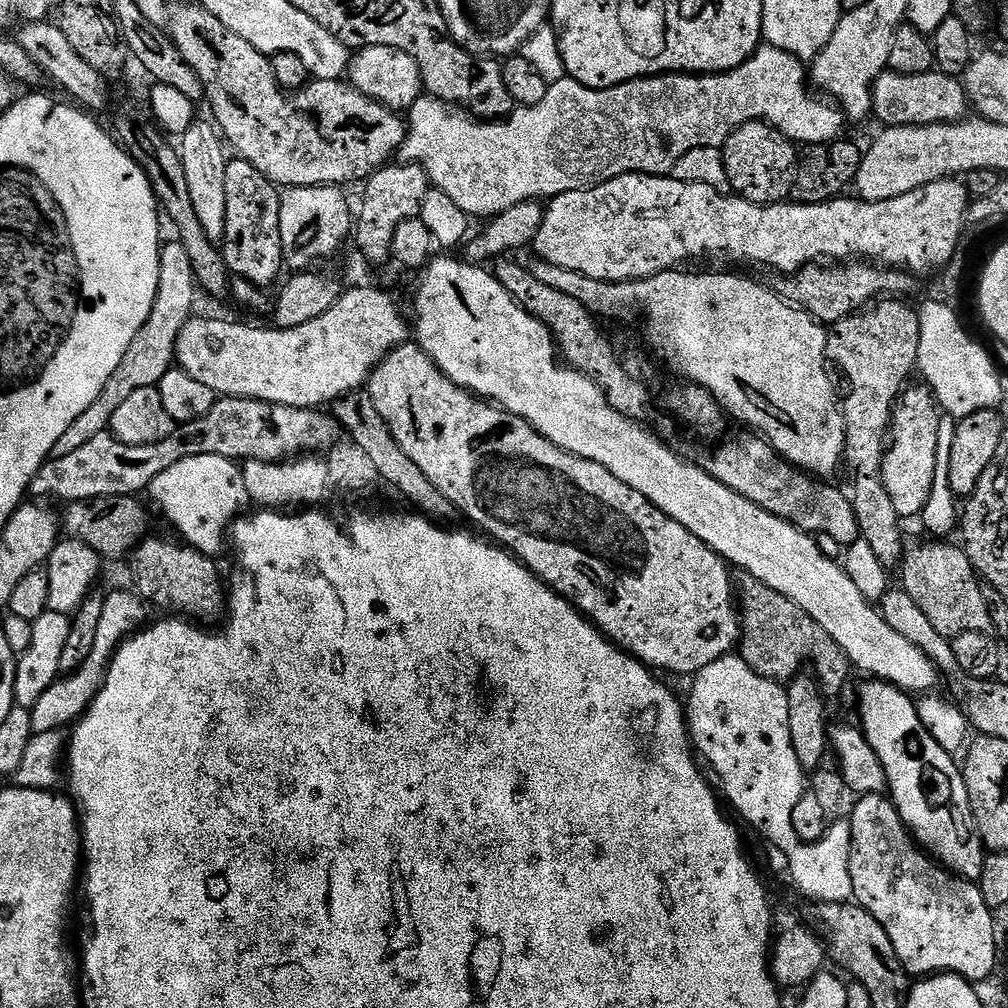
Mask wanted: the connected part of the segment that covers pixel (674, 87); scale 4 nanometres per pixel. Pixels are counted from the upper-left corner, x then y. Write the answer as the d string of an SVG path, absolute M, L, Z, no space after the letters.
M761 46L756 49L756 53L749 60L742 62L742 66L738 66L729 72L646 76L642 80L631 80L625 84L620 84L617 88L587 88L574 79L566 78L557 84L549 84L546 98L542 98L542 102L538 102L538 106L530 106L529 108L517 107L516 111L507 120L494 120L491 122L477 120L475 116L455 106L443 104L441 100L433 100L431 96L424 94L421 95L418 102L414 102L412 108L407 109L406 135L404 145L400 148L398 156L401 161L420 165L425 174L428 175L429 185L442 190L442 194L446 194L446 198L450 198L450 202L454 202L454 206L458 206L458 210L462 210L467 216L470 218L476 218L476 216L491 218L527 200L544 202L551 197L561 196L567 192L593 188L595 184L605 184L608 180L613 180L626 174L637 172L639 176L667 176L672 173L678 158L682 158L682 154L690 154L690 150L698 150L699 148L723 149L724 144L730 138L730 134L734 134L742 126L753 122L771 124L772 127L778 128L780 133L787 140L792 141L793 144L807 146L810 144L828 144L831 140L841 139L845 135L844 124L846 125L846 117L831 99L817 94L810 87L810 72L806 67L805 61L799 60L797 56L786 54L786 50Z

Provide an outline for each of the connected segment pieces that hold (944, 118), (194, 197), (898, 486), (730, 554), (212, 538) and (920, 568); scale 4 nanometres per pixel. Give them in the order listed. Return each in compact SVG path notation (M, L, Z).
M885 70L872 87L872 110L875 119L881 120L881 125L901 128L902 126L922 126L923 124L955 124L969 115L970 105L968 96L964 93L963 83L955 76L947 76L946 73L935 70L926 74L898 74Z
M197 119L190 130L182 133L178 140L178 151L182 166L186 166L186 182L190 186L190 199L194 202L195 213L209 238L220 242L226 230L226 166L229 157L224 156L226 144L215 123L205 120Z
M919 387L907 389L906 396L912 399L912 408L905 410L904 421L900 424L900 433L897 436L895 433L891 437L890 447L884 454L884 485L892 495L894 506L902 518L919 517L924 511L934 486L938 424L942 412L931 388Z
M433 259L419 273L420 281L416 284L416 320L414 316L414 340L420 349L460 388L472 392L498 408L505 408L510 414L522 418L534 430L538 430L554 446L566 450L575 456L598 462L606 466L618 482L626 482L630 490L638 490L662 514L682 522L690 534L694 534L706 546L713 548L733 569L745 568L751 579L778 590L782 598L790 598L794 606L802 606L834 642L846 654L849 665L860 672L869 672L869 677L885 680L895 688L903 688L909 694L928 694L938 681L936 667L913 646L902 634L890 630L880 617L877 605L868 600L854 586L854 578L833 557L822 554L815 535L803 532L790 522L762 510L754 502L742 498L730 486L718 482L708 473L707 467L691 464L683 460L672 448L667 448L652 432L647 432L643 423L623 416L614 406L610 406L604 392L597 386L591 376L576 371L562 362L558 355L556 341L552 332L538 318L534 318L496 281L487 267L477 266L460 260Z
M214 454L182 458L182 462L170 466L170 470L154 478L150 495L164 511L165 518L180 531L179 539L213 558L219 557L224 544L226 548L226 537L234 521L245 511L243 508L250 504L241 465L235 460Z
M928 542L932 544L909 543L904 550L902 590L918 602L918 607L926 613L928 619L938 630L938 634L949 638L958 634L993 631L986 601L982 596L982 581L976 575L970 558L963 547L956 548L952 542Z

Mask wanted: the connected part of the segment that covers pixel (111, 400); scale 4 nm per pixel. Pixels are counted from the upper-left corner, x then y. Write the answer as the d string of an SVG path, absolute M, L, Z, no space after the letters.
M178 242L165 243L160 250L160 281L154 306L150 310L150 318L146 318L142 330L138 330L134 342L130 342L130 350L126 350L126 358L118 362L118 370L114 370L110 382L106 382L102 394L98 394L90 410L74 418L66 434L58 438L52 456L71 454L81 446L86 446L90 438L98 438L98 434L109 431L114 413L118 411L118 406L122 406L122 402L126 402L126 398L130 398L130 394L159 385L163 376L174 368L178 334L188 321L193 319L192 307L196 304L196 294L198 295L198 285L185 247Z

